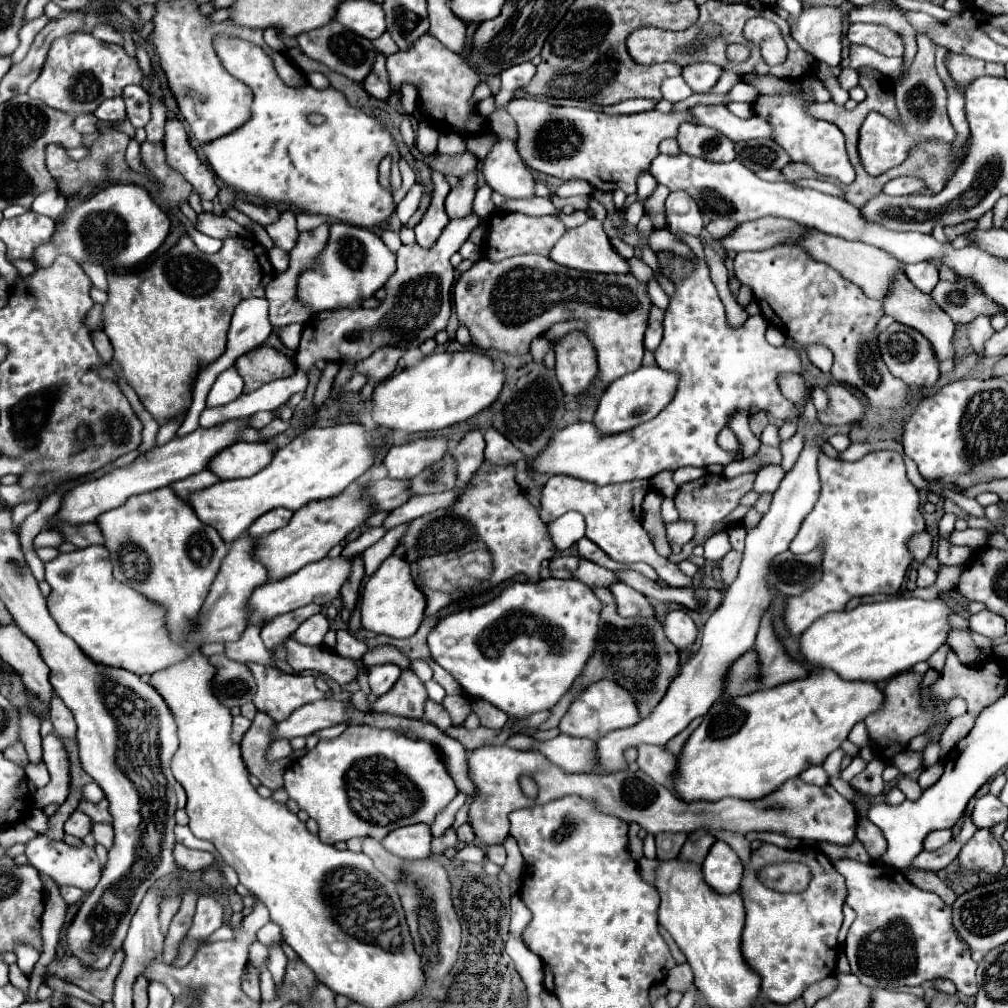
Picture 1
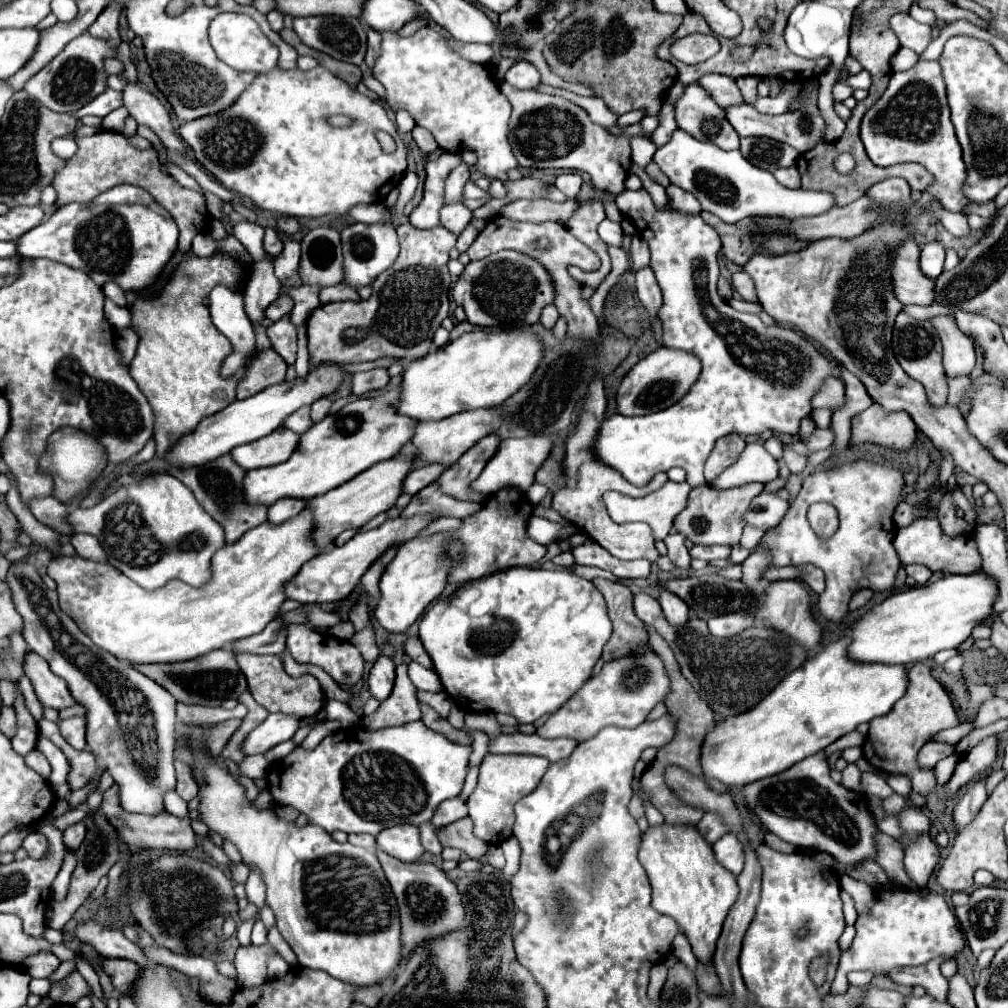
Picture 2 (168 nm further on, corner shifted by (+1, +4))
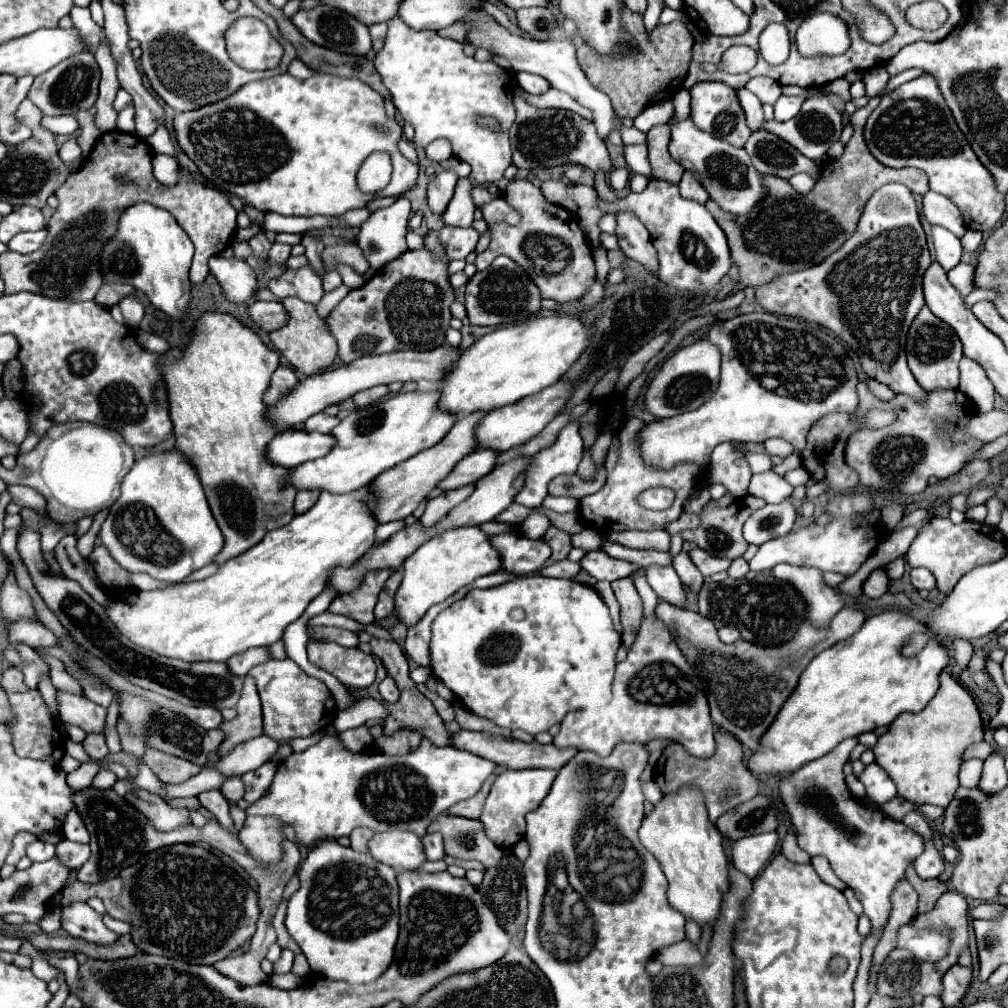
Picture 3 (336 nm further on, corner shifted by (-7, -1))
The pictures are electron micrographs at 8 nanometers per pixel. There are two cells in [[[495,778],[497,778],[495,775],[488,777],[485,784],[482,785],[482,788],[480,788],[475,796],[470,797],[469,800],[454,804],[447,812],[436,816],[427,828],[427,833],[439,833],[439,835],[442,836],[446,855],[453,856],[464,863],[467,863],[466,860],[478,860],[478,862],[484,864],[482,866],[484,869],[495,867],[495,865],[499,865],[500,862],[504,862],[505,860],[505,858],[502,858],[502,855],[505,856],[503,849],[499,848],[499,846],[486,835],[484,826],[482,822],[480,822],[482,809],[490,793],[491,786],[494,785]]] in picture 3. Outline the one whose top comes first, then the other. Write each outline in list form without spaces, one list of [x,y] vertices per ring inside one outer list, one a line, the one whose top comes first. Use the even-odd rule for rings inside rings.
[[[495,775],[488,777],[485,784],[482,785],[482,788],[480,788],[475,796],[470,797],[469,800],[454,804],[453,807],[448,809],[447,814],[463,816],[464,818],[470,819],[480,819],[486,798],[490,793],[491,786],[494,785],[495,778],[497,778]]]
[[[443,812],[428,825],[427,833],[442,836],[445,854],[460,861],[478,860],[488,869],[504,862],[505,853],[486,835],[480,819],[464,818]]]

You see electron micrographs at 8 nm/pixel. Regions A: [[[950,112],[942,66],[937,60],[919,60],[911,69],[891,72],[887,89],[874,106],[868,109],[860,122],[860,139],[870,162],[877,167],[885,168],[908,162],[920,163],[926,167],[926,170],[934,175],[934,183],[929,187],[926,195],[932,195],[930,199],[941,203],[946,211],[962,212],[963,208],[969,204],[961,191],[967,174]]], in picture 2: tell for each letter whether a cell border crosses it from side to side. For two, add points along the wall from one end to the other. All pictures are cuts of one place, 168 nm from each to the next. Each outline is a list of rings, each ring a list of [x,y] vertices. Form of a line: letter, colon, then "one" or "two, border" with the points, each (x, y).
A: one

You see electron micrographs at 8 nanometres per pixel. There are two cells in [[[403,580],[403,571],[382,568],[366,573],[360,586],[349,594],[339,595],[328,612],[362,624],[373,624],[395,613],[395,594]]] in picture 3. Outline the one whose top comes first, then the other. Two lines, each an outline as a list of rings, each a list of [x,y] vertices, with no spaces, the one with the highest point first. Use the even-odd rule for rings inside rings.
[[[388,567],[366,573],[360,586],[349,594],[339,595],[331,602],[328,612],[342,615],[362,624],[373,624],[373,614],[379,594],[395,569]]]
[[[395,570],[384,585],[374,608],[375,619],[382,620],[395,613],[395,594],[403,580],[403,571]]]

